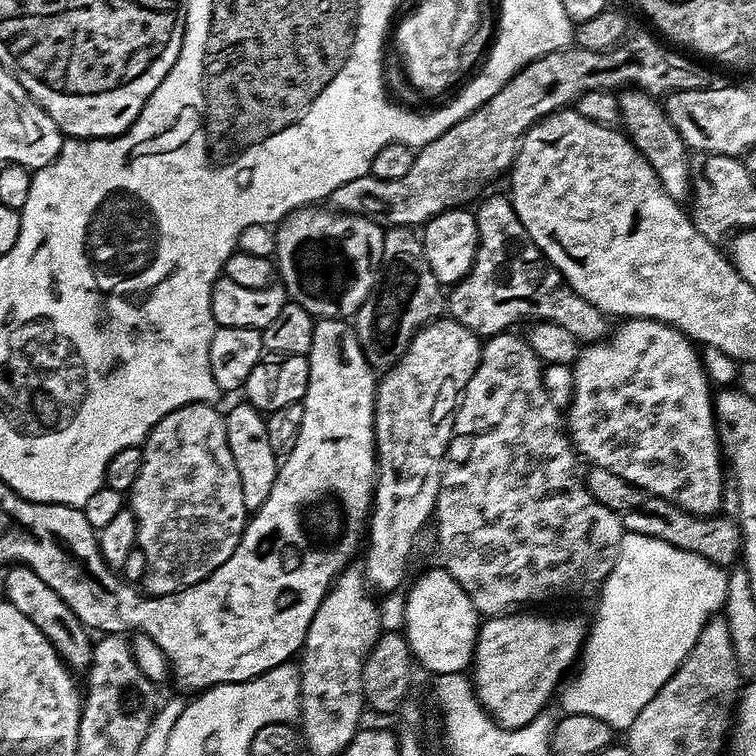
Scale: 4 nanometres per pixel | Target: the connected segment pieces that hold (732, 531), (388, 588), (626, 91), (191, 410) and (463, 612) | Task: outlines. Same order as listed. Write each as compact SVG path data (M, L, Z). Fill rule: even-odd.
M597 464L591 465L583 473L583 478L590 494L594 494L594 498L598 498L598 502L602 502L606 510L614 510L614 514L618 514L618 522L622 522L625 532L646 534L650 538L670 542L670 546L678 546L678 550L702 554L702 558L721 566L737 563L742 552L742 537L740 525L735 519L727 520L724 514L695 516L674 506L668 500L658 498L641 488L635 488L630 482L618 478L618 474L610 474L610 470Z
M437 318L413 336L400 361L379 377L374 410L376 491L366 525L366 547L362 552L364 579L373 593L396 592L400 587L403 589L409 579L408 559L412 556L416 535L427 524L429 527L436 510L444 456L448 453L448 441L452 439L452 417L466 382L470 382L474 370L478 370L481 347L481 337L466 330L466 326L451 318Z
M635 86L625 87L618 97L620 119L628 139L644 155L646 162L650 162L666 194L670 194L670 198L681 202L687 201L692 190L692 181L688 178L690 149L678 134L678 130L674 130L668 113L664 111L663 103L657 97L650 96Z
M187 404L170 414L166 414L166 418L162 418L162 422L155 424L144 440L142 445L142 470L138 474L138 478L134 478L134 486L131 492L127 493L126 500L136 519L136 547L142 550L146 558L142 588L148 596L174 594L180 592L183 588L194 586L199 580L206 579L210 574L214 574L214 570L218 570L218 566L222 566L222 562L226 562L226 558L230 558L230 554L234 554L234 550L240 541L240 535L244 532L244 526L250 513L242 502L242 481L238 479L238 466L234 466L234 454L230 454L230 442L226 442L226 422L224 418L225 413L219 412L216 406L212 404Z
M436 566L414 580L404 600L402 635L408 640L415 663L436 676L464 672L476 652L476 636L482 623L474 602L470 602L470 594L466 594L442 566Z

